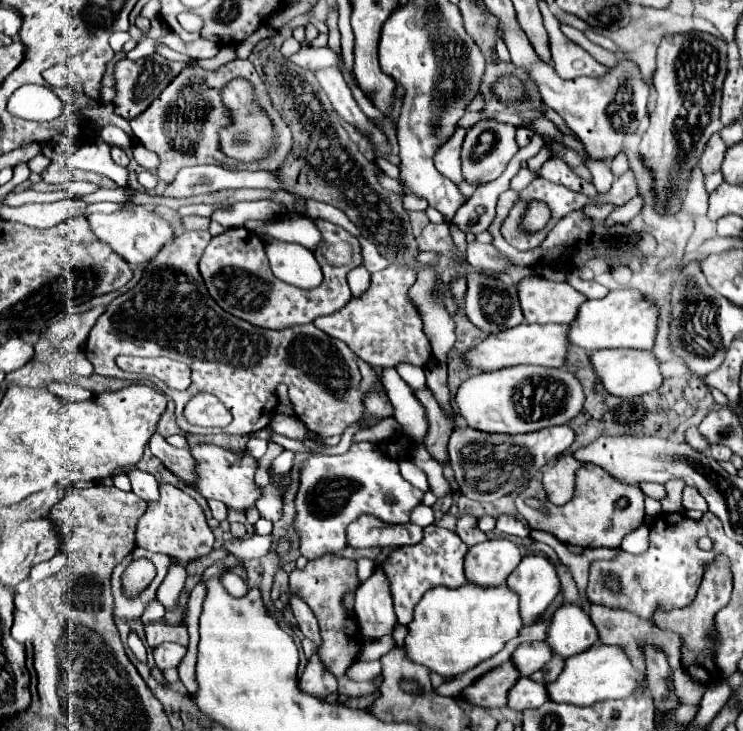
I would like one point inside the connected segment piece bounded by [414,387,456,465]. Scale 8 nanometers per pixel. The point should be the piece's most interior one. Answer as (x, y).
(440, 422)

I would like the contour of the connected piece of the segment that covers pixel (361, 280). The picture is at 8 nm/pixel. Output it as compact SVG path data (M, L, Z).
M356 267L348 273L348 285L352 289L352 295L360 295L368 289L370 283L370 273L364 267Z

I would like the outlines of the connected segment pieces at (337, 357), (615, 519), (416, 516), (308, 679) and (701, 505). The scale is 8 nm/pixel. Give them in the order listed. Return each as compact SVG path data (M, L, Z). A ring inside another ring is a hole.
M186 231L176 237L160 249L138 285L110 303L110 309L96 321L86 341L86 357L94 365L94 373L134 379L134 373L120 371L116 365L118 355L162 355L186 363L192 369L192 383L186 391L170 389L162 381L156 385L176 403L178 427L196 435L208 429L190 425L182 409L198 391L216 395L234 417L226 429L210 431L248 435L270 423L278 401L276 385L286 383L294 413L306 429L322 437L342 435L346 425L358 421L364 413L364 395L380 387L376 369L368 363L364 365L346 343L332 339L312 323L272 331L226 313L210 297L198 271L198 261L210 239L208 231ZM210 335L216 335L216 339Z
M590 463L578 471L574 497L564 507L556 507L546 501L546 513L542 513L526 505L526 499L530 497L544 501L544 489L542 489L540 479L530 479L528 487L516 497L516 509L530 523L532 529L548 531L554 537L558 537L564 545L578 545L584 549L620 547L622 537L638 529L644 521L644 493L640 491L640 487L620 483L618 479L612 479L612 475L608 475L608 471L604 471L602 467L596 467Z
M418 505L412 509L412 515L410 515L410 523L416 523L420 527L428 527L434 523L434 515L432 515L432 509L426 507L426 505Z
M314 655L304 673L300 675L298 679L298 685L300 685L300 691L306 693L306 695L312 695L312 697L318 697L318 699L326 699L328 695L332 695L336 691L336 677L330 675L324 665L320 663L318 655Z
M684 487L682 505L684 505L684 509L698 509L698 511L702 511L702 513L708 511L708 505L704 503L702 495L700 495L694 487Z

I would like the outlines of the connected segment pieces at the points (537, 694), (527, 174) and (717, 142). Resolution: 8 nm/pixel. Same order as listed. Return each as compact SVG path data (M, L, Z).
M520 677L516 687L512 687L512 691L508 691L506 705L514 711L524 711L530 707L540 707L546 701L548 701L548 693L546 693L544 683L536 683L530 677Z
M527 167L520 168L518 174L511 180L510 189L519 192L530 184L535 178L535 175L530 172Z
M718 133L712 135L712 139L708 141L708 145L706 145L706 149L704 149L704 155L702 155L702 159L700 159L704 177L706 177L708 173L714 173L714 171L720 169L722 159L724 159L724 153L726 153L726 145L724 145L724 141L720 139L720 135L718 135Z

